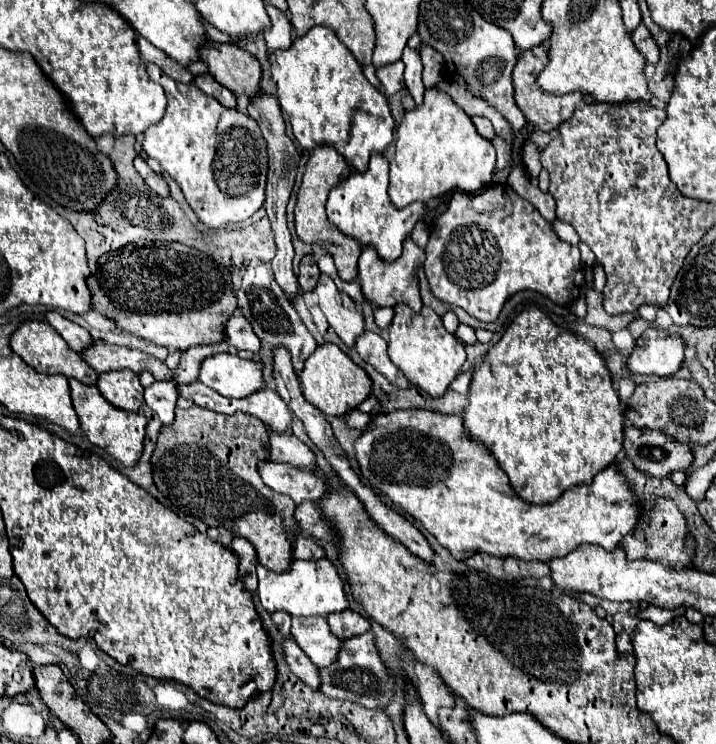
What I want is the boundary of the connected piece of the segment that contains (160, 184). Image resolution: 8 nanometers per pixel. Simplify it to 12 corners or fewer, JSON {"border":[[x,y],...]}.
{"border":[[140,156],[134,166],[150,190],[170,196],[162,174],[154,172]]}

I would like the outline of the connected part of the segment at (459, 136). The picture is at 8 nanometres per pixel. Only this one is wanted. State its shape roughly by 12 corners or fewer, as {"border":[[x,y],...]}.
{"border":[[430,88],[390,162],[402,208],[492,182],[496,152]]}

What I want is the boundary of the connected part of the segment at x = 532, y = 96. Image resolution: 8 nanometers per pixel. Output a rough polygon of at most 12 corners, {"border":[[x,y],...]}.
{"border":[[546,46],[524,50],[514,68],[514,98],[536,130],[572,118],[582,92],[548,94],[538,72]]}

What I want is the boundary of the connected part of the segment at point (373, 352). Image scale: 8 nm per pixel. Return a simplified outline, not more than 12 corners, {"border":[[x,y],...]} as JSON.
{"border":[[364,330],[356,350],[398,388],[408,378],[388,358],[386,340]]}

